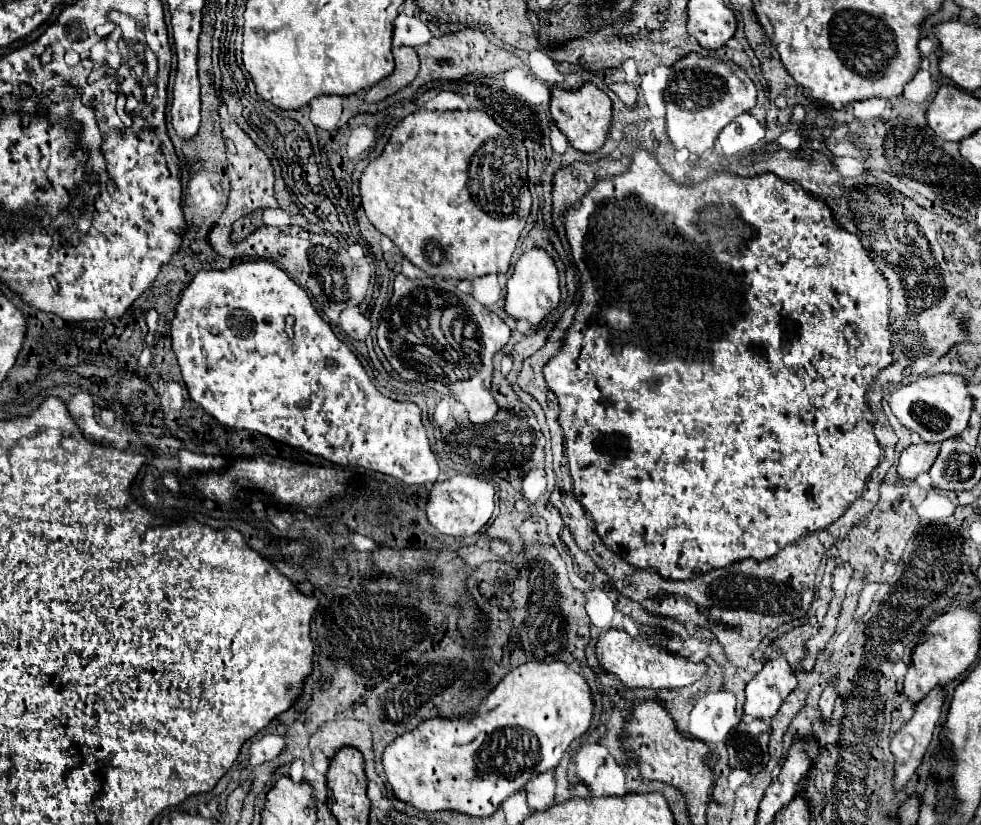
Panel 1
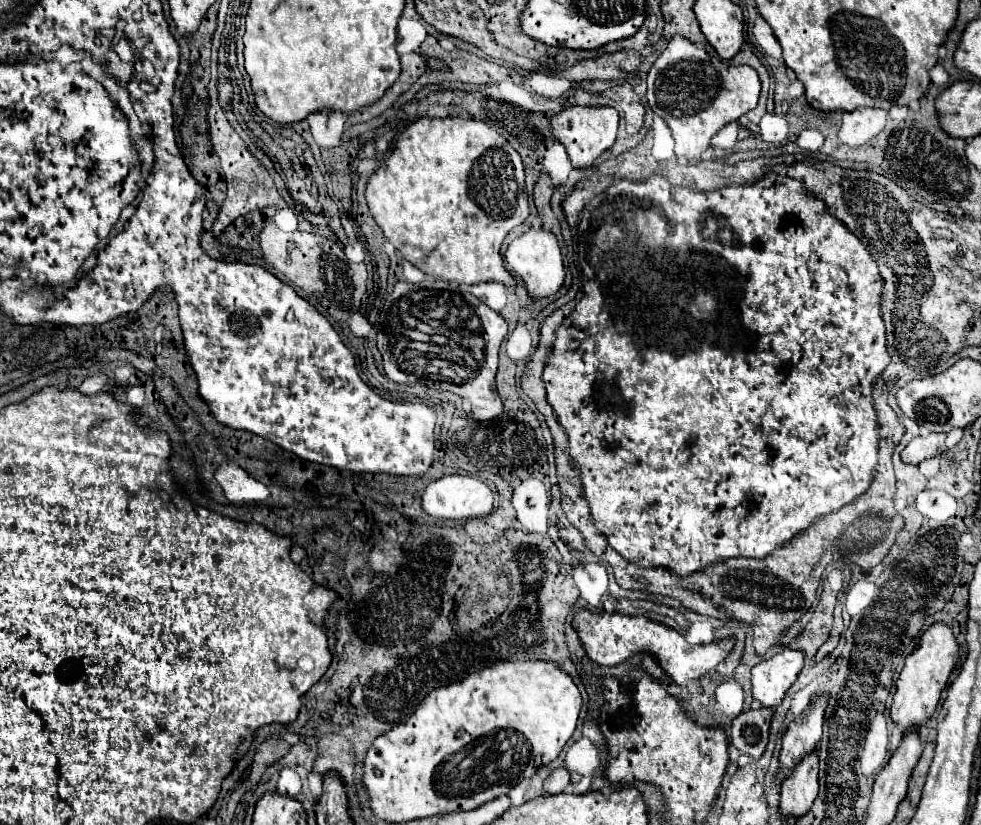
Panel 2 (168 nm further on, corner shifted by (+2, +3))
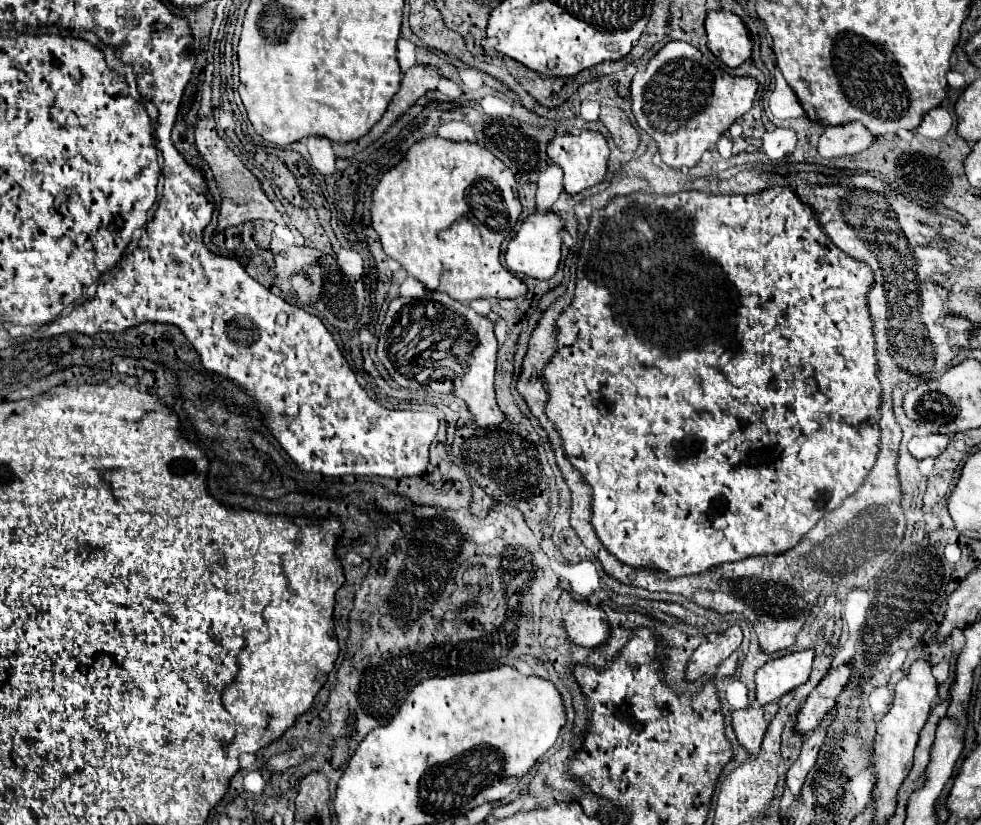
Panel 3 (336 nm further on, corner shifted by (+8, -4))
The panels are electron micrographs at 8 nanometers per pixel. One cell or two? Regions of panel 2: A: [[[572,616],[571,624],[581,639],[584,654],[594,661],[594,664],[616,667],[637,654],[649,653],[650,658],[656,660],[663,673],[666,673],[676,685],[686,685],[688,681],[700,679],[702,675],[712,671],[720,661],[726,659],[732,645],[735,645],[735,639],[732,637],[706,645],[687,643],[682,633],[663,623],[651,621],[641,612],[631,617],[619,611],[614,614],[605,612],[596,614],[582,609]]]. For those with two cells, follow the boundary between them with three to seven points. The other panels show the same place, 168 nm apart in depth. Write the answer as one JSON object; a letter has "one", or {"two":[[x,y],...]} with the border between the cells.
{"A":"one"}

